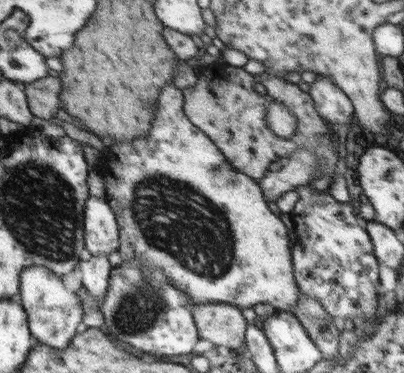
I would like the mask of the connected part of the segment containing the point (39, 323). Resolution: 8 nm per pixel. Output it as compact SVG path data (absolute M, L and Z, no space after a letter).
M46 266L27 267L20 274L20 281L18 299L28 312L35 342L47 342L53 348L65 350L69 346L69 342L75 338L77 328L81 328L81 324L85 324L85 300L79 300L79 296L75 292L67 290L61 277Z

